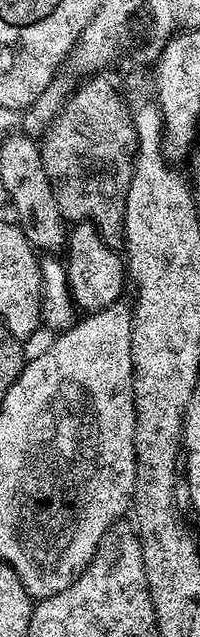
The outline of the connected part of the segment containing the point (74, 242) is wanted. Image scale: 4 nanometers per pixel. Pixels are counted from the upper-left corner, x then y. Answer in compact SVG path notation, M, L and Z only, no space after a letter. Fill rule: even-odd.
M75 222L68 234L68 245L65 247L64 265L70 295L75 307L82 312L103 310L123 297L122 289L128 286L128 271L123 255L108 248L98 235L98 230L91 222Z

